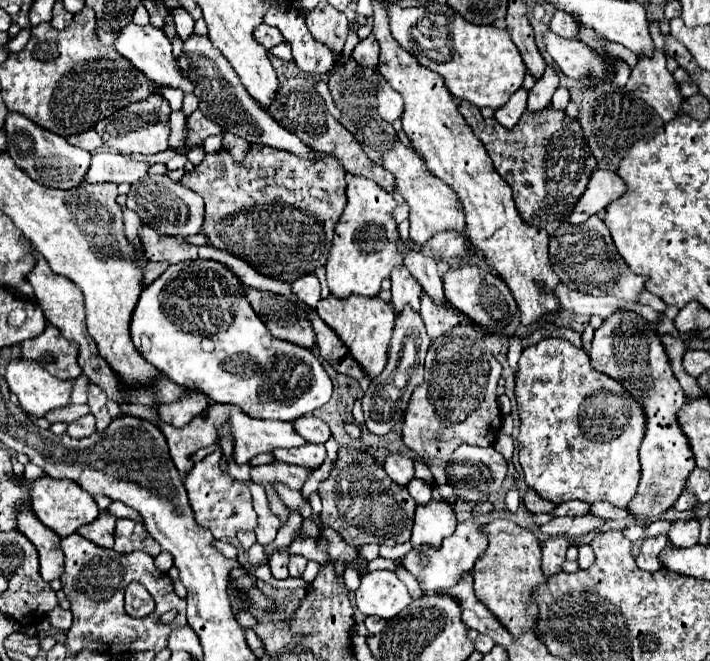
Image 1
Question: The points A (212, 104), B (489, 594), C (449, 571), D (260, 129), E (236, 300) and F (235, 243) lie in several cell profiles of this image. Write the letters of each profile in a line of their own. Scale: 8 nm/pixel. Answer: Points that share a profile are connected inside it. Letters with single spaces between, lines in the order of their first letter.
A D
B
C
E
F

